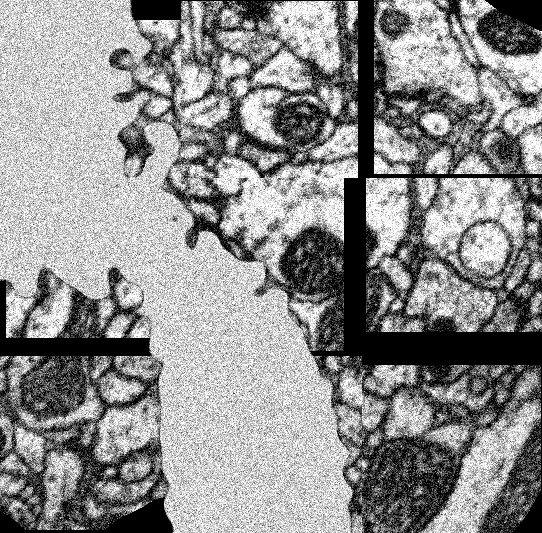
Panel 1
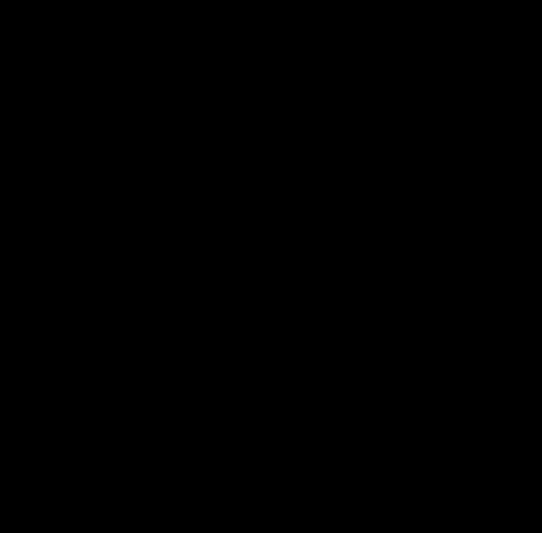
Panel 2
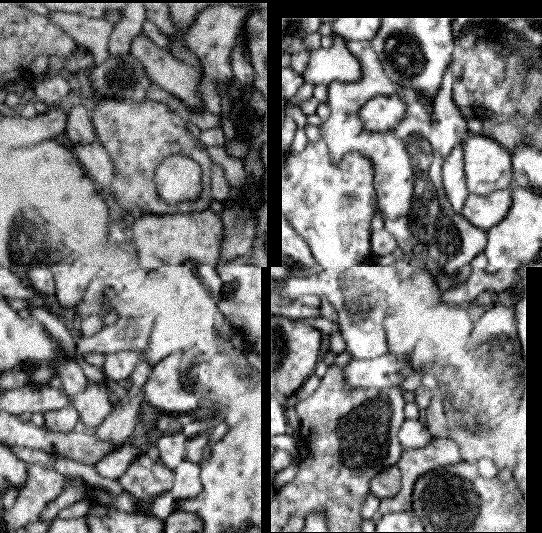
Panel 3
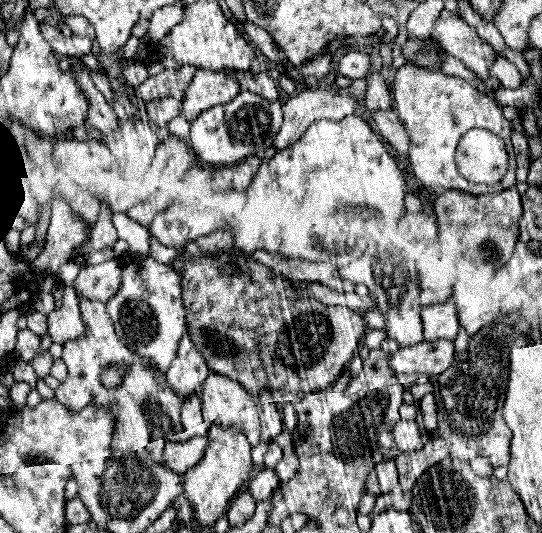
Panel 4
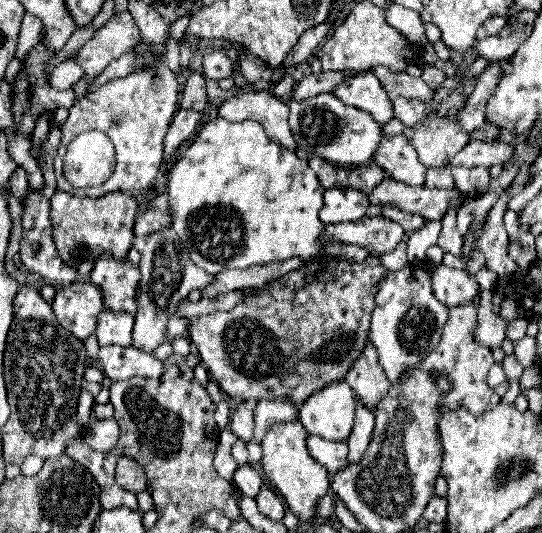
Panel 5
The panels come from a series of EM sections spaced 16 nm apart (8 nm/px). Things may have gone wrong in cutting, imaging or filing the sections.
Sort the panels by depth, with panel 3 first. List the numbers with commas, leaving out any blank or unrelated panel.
3, 1, 4, 5

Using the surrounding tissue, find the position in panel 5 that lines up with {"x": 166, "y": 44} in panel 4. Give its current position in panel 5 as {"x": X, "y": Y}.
{"x": 404, "y": 46}

